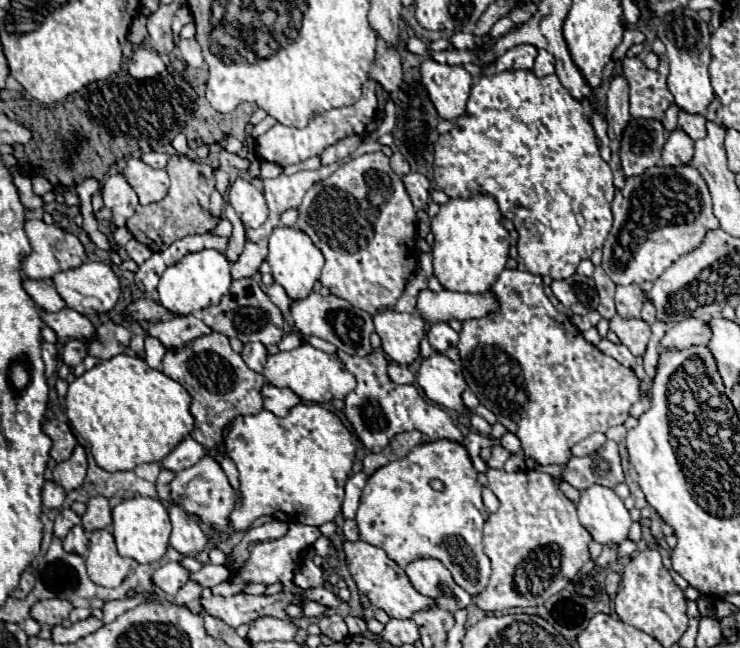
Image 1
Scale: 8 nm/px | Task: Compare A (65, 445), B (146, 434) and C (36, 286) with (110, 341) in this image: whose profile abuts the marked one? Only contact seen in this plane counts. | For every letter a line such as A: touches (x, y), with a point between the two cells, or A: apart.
A: apart
B: touches (115, 355)
C: apart

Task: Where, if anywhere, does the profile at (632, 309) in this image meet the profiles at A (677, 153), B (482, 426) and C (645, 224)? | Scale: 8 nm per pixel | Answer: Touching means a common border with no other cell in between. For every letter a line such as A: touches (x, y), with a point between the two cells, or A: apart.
A: apart
B: apart
C: touches (628, 285)

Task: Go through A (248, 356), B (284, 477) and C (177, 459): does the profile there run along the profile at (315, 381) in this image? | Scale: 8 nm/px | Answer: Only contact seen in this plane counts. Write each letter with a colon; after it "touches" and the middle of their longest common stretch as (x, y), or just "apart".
A: touches (265, 364)
B: touches (311, 402)
C: apart

